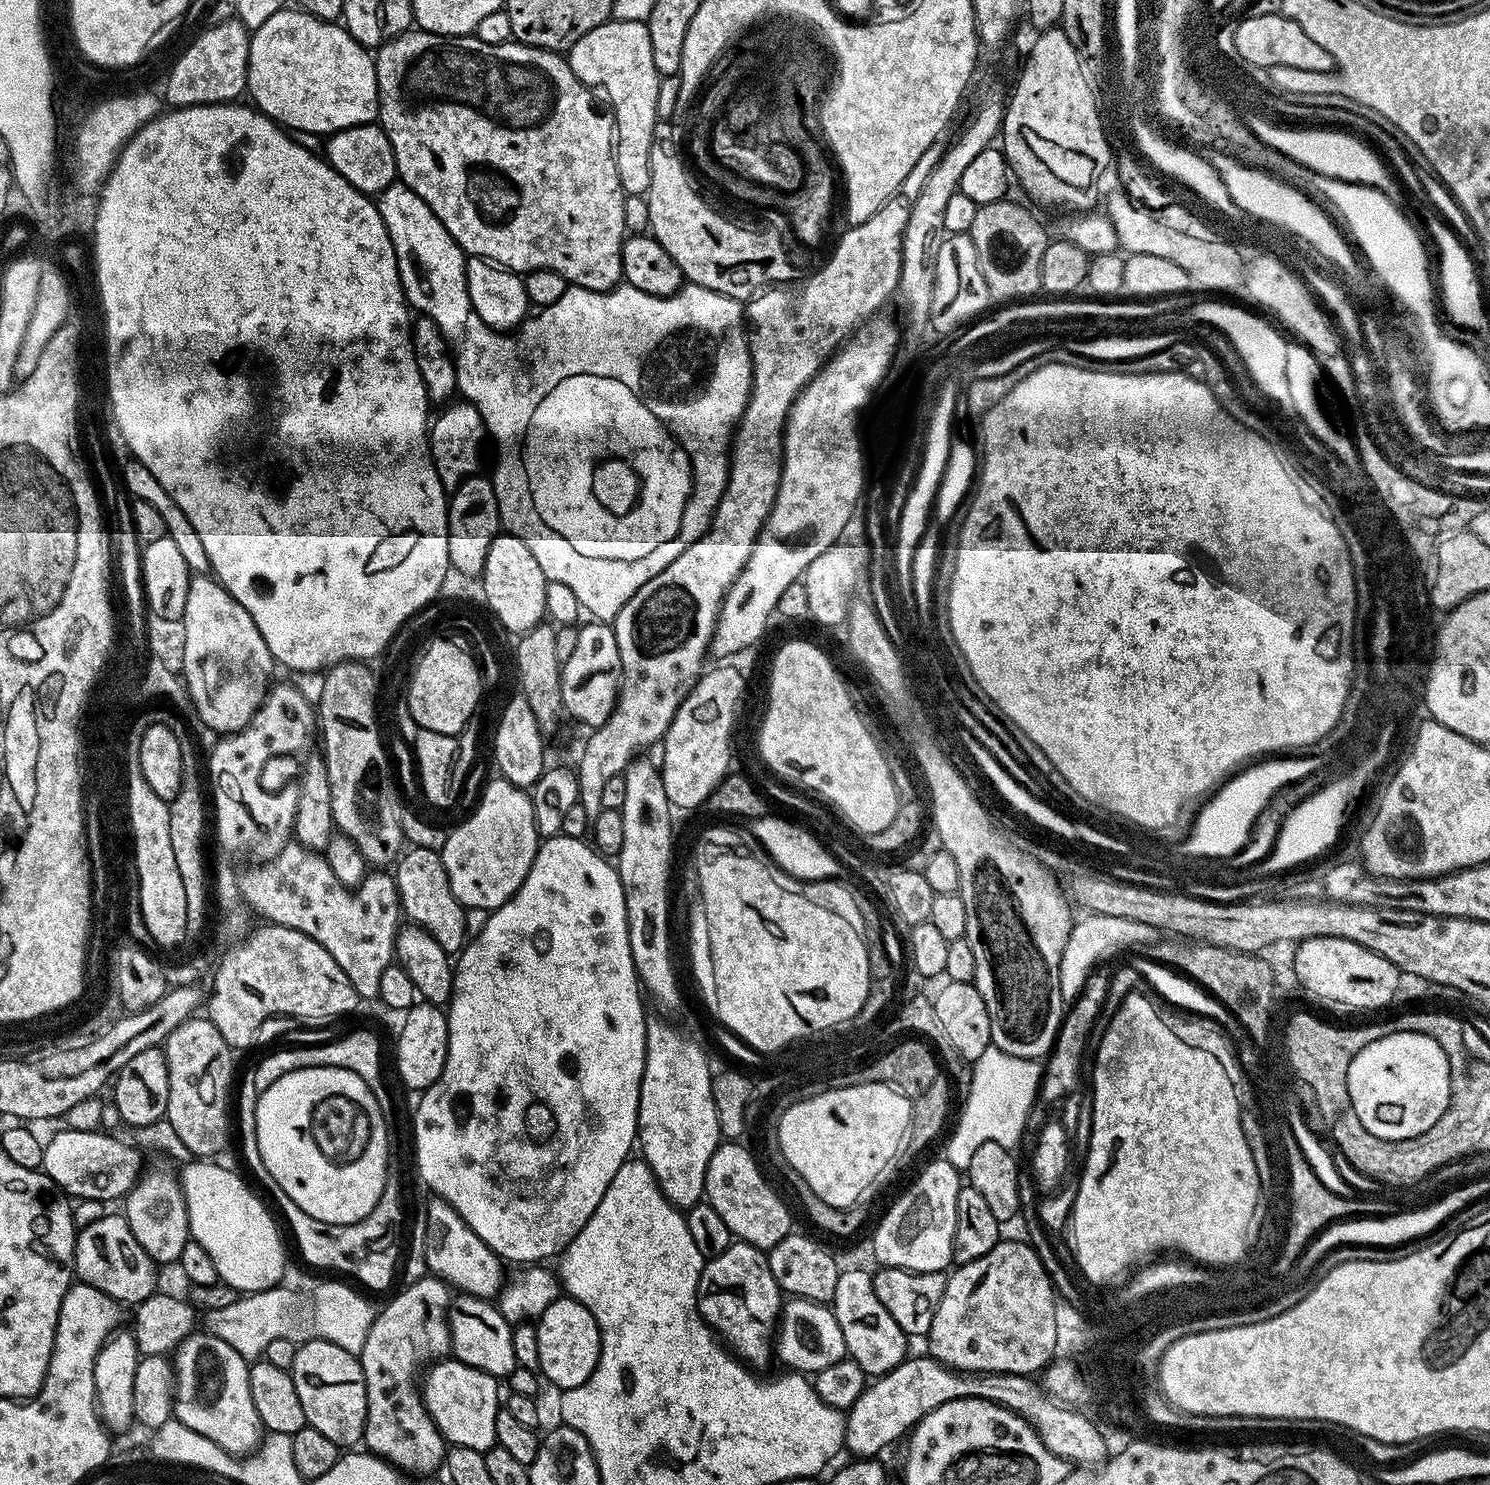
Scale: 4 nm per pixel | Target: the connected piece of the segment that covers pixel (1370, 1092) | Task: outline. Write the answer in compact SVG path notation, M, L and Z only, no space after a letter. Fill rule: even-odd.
M1398 1032L1388 1037L1376 1038L1350 1062L1348 1089L1354 1114L1362 1126L1379 1140L1405 1140L1414 1138L1439 1125L1450 1098L1450 1062L1434 1038L1421 1032Z

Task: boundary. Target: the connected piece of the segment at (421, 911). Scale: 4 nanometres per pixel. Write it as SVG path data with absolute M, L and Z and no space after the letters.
M409 847L395 861L394 875L403 915L407 919L409 916L412 919L409 921L415 927L426 930L426 934L430 934L430 938L434 938L434 942L438 942L438 946L442 946L444 952L459 953L470 936L464 917L466 909L458 902L458 898L454 898L454 890L450 890L450 878L446 874L446 866L442 862L440 853Z

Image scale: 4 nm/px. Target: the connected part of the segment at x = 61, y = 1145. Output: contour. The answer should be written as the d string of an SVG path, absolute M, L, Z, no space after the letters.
M62 1128L45 1143L42 1170L69 1197L119 1201L139 1180L144 1166L141 1151L135 1145L128 1145L114 1137L100 1130L92 1132Z

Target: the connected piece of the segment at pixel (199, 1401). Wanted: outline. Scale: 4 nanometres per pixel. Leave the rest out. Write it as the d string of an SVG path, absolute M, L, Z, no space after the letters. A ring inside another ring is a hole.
M205 1330L192 1331L174 1349L175 1419L239 1458L255 1452L262 1441L258 1410L250 1398L249 1367L233 1346Z

